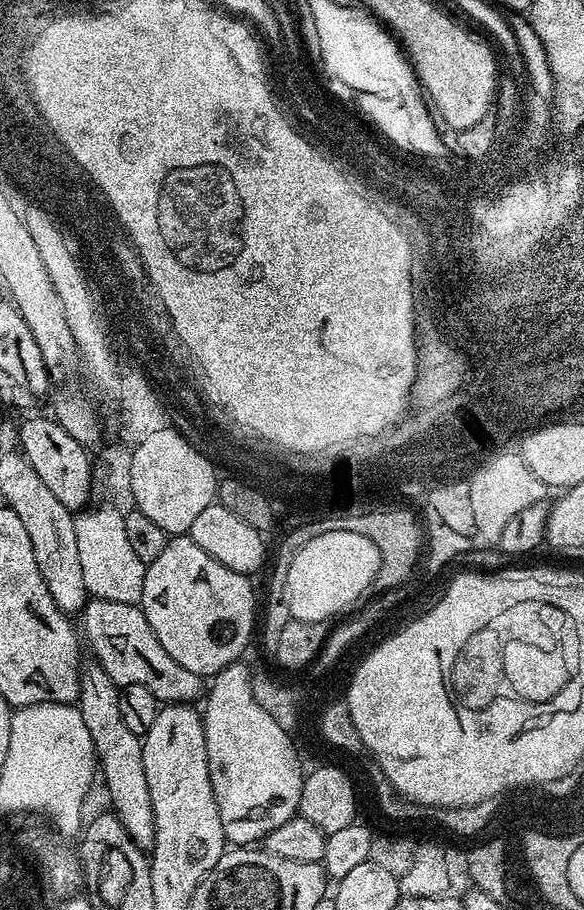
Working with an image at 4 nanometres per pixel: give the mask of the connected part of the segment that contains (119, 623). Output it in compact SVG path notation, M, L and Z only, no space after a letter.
M89 599L82 613L84 619L84 636L92 647L95 659L110 674L110 678L118 686L137 684L146 686L154 698L168 704L182 704L195 701L200 692L202 678L186 666L178 666L162 642L158 642L158 634L150 630L150 622L146 622L143 608L126 602L106 602Z

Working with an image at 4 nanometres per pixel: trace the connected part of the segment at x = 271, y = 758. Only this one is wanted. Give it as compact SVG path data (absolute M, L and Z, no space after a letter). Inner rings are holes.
M244 662L226 666L211 681L208 705L202 708L210 782L225 841L232 846L255 845L278 830L282 822L295 818L306 775L305 769L300 769L293 737L280 732L256 707L253 680Z

